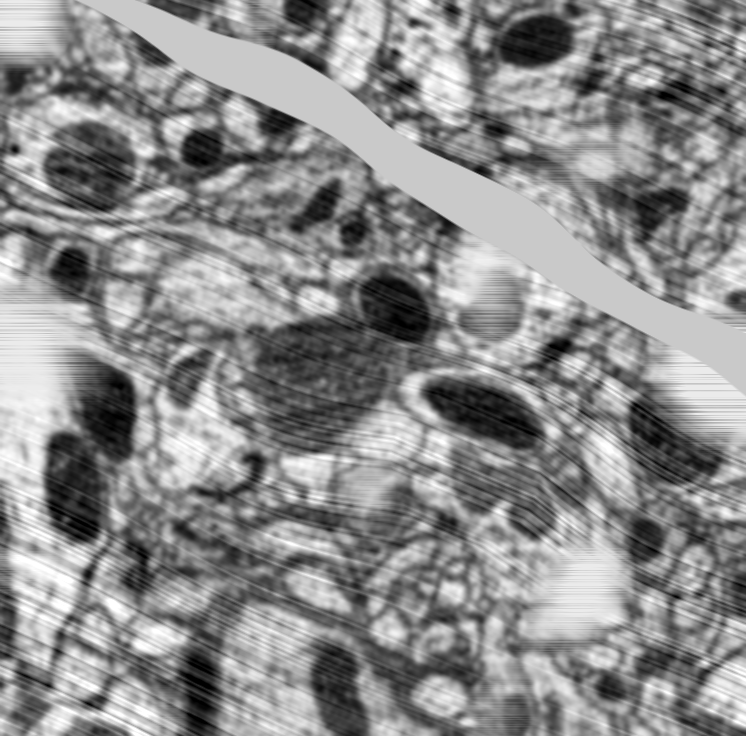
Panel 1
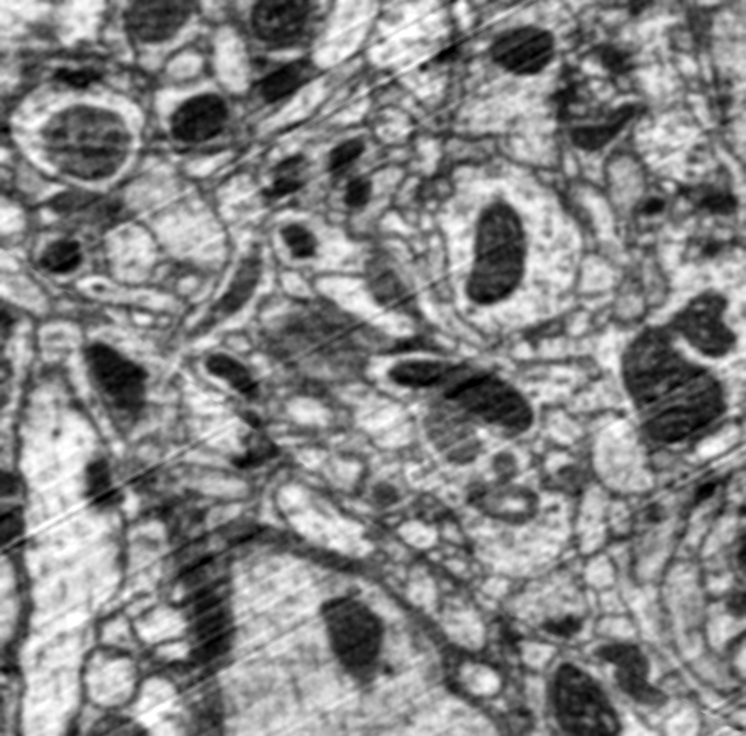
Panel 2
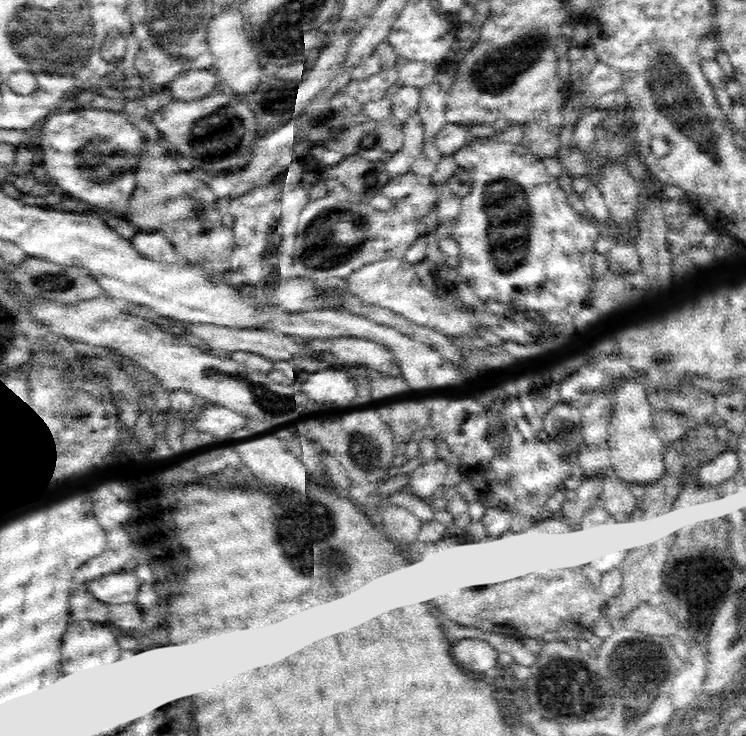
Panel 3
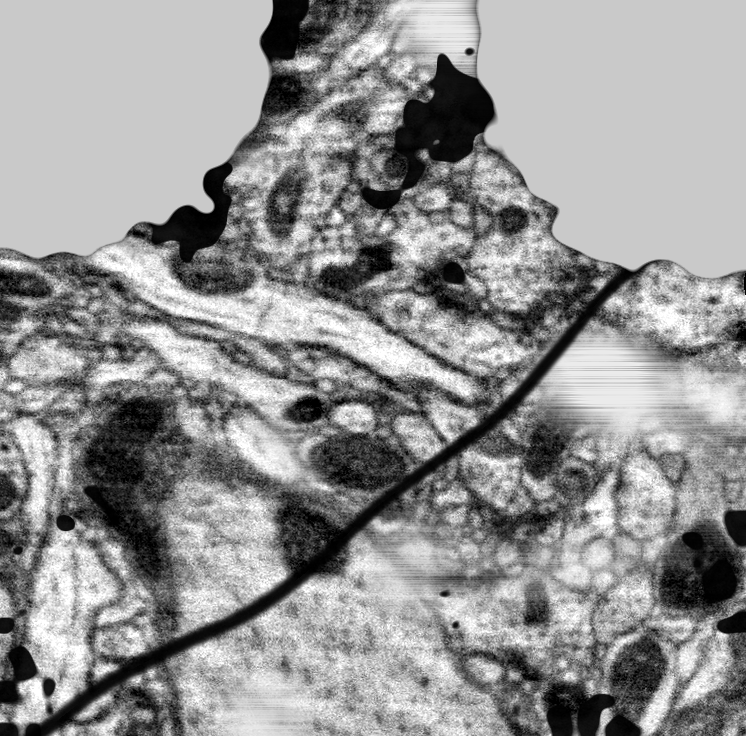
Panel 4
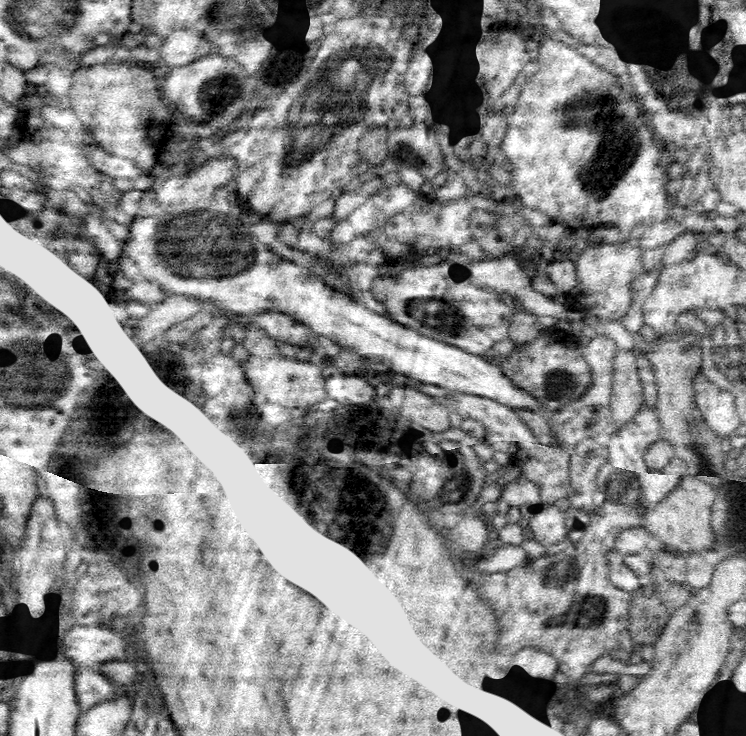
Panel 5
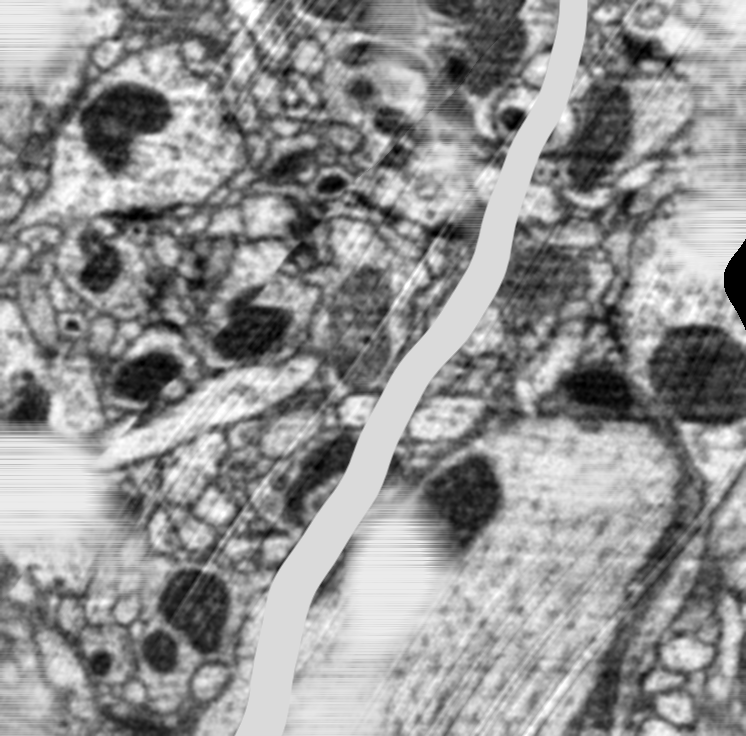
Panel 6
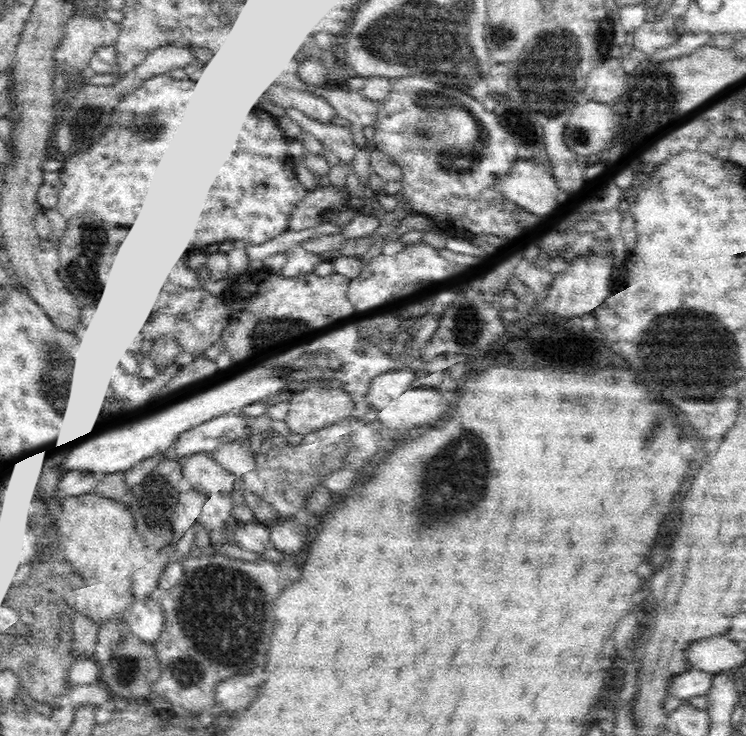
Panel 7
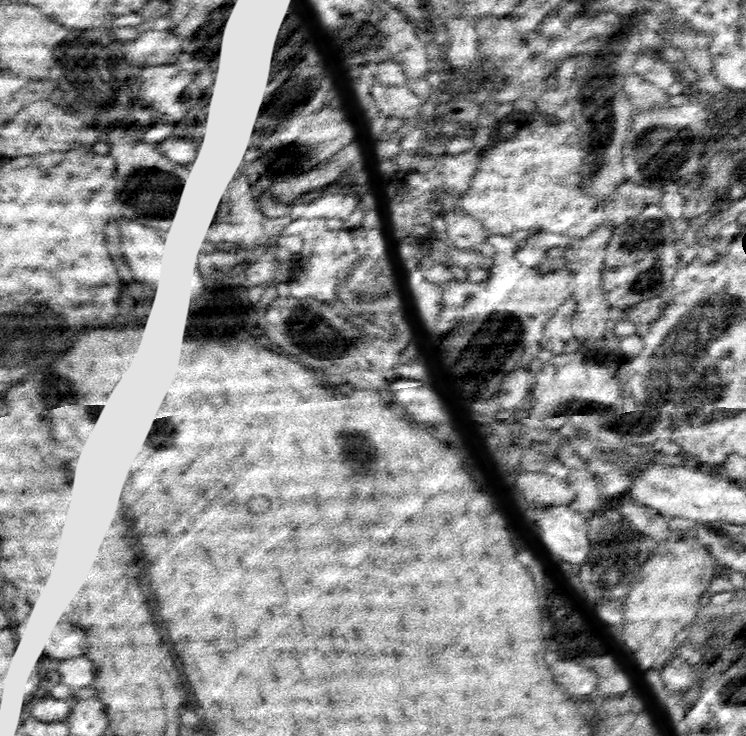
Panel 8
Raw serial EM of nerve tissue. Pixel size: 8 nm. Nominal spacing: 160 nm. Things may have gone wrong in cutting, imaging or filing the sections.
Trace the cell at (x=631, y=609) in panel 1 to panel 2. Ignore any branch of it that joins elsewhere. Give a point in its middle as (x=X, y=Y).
(x=600, y=574)

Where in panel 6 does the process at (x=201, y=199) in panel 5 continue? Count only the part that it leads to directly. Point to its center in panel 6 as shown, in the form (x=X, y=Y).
(x=529, y=204)

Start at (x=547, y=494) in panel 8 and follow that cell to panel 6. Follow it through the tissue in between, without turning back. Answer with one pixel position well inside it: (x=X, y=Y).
(x=215, y=509)

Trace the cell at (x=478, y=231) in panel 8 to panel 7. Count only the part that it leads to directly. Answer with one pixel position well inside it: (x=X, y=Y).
(x=320, y=204)

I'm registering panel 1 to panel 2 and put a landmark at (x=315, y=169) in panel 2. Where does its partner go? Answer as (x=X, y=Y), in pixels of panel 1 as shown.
(x=317, y=196)

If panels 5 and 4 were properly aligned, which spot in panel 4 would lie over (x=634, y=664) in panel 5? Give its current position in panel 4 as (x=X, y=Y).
(x=588, y=683)

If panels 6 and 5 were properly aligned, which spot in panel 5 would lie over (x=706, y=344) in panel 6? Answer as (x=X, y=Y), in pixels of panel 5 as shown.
(x=20, y=338)

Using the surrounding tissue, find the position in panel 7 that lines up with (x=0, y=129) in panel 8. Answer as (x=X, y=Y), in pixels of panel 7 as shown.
(x=725, y=126)

